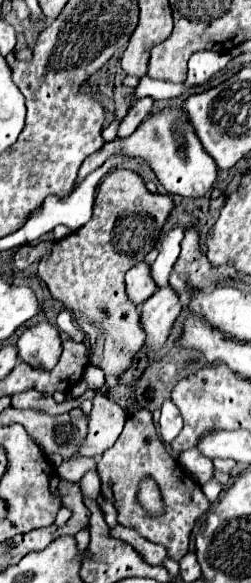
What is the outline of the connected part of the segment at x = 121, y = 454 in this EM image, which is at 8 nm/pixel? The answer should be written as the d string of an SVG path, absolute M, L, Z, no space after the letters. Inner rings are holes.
M140 408L128 416L116 444L102 454L98 462L98 476L102 482L102 494L118 510L118 524L130 526L138 530L146 540L162 544L172 560L180 560L188 552L194 522L210 510L210 502L202 494L198 482L180 470L178 462L166 452L160 436L156 434L150 410ZM144 478L152 478L162 494L164 512L158 516L150 516L138 502L138 488Z

